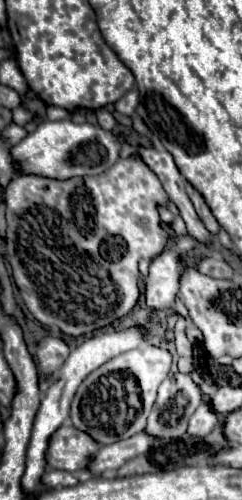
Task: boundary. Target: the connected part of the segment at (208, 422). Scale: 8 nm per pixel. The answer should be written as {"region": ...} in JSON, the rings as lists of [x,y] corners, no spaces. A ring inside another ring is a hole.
{"region":[[[201,403],[199,409],[189,419],[187,433],[193,437],[205,437],[213,431],[215,425],[217,425],[217,413],[211,409],[209,403]]]}

